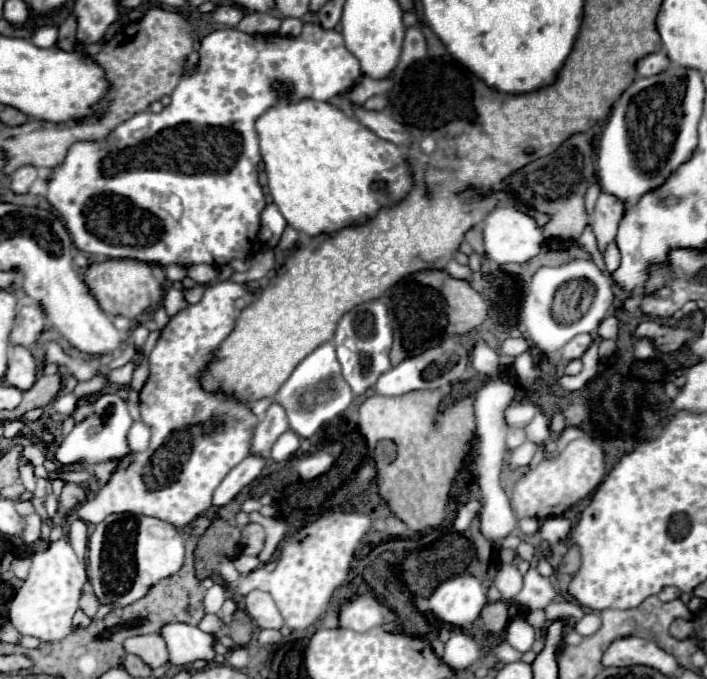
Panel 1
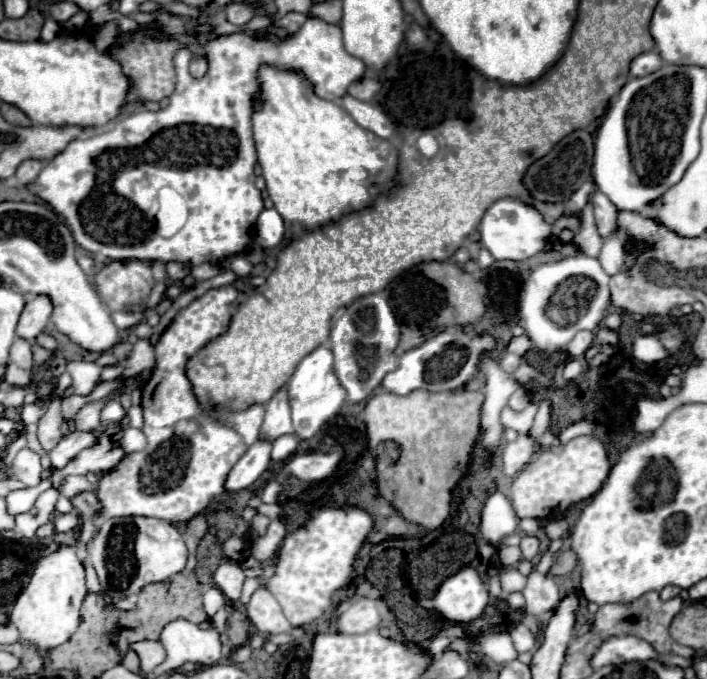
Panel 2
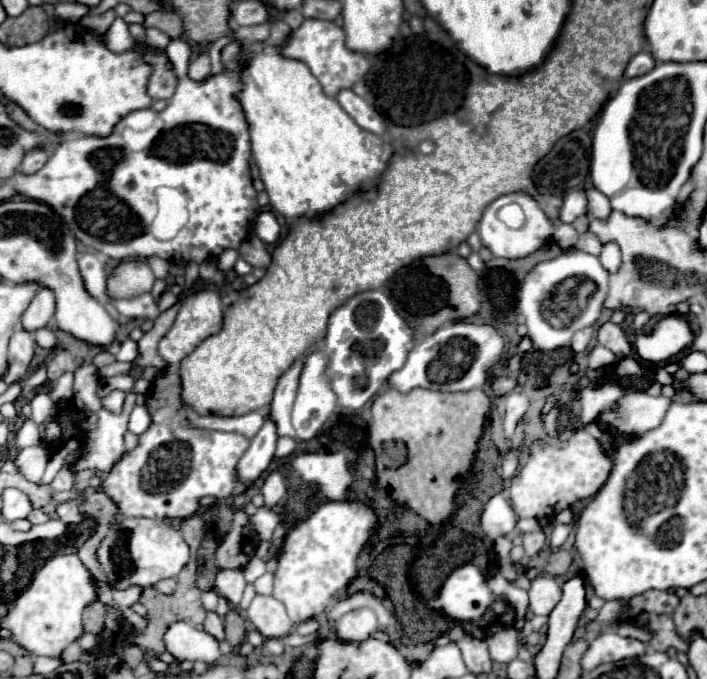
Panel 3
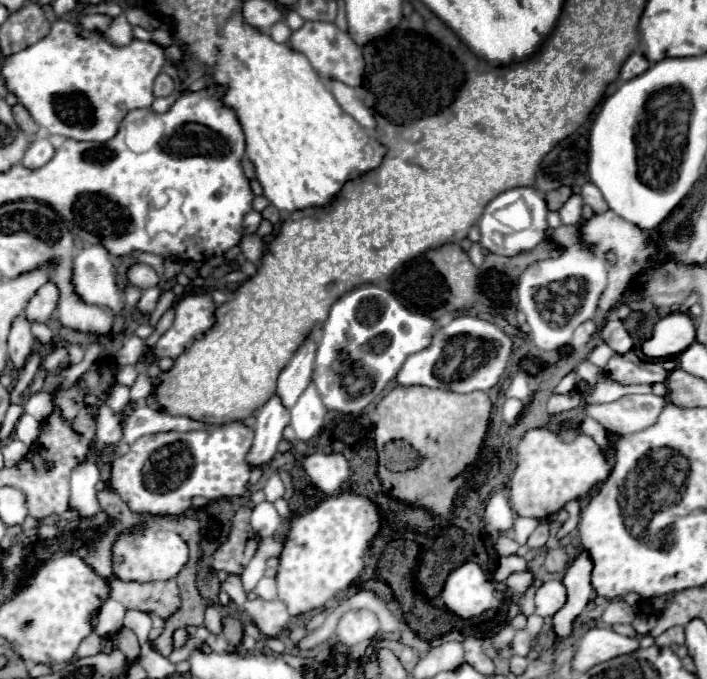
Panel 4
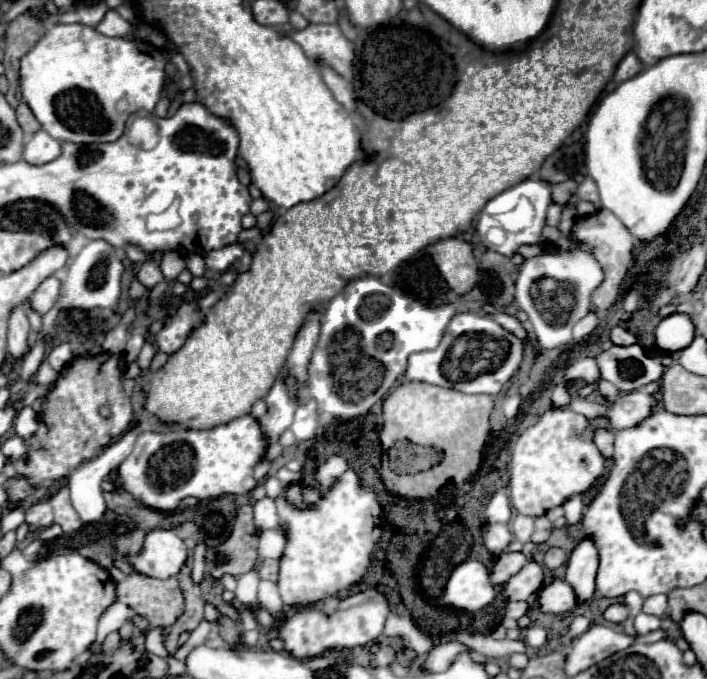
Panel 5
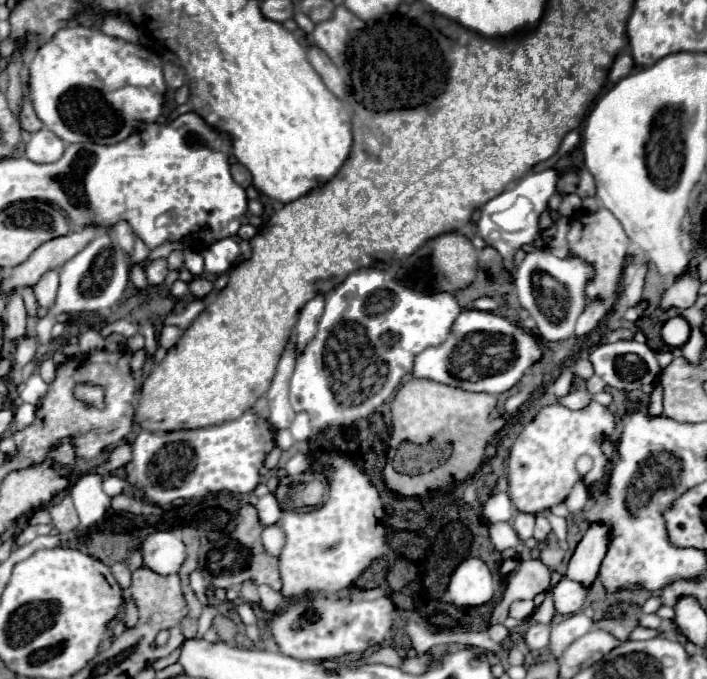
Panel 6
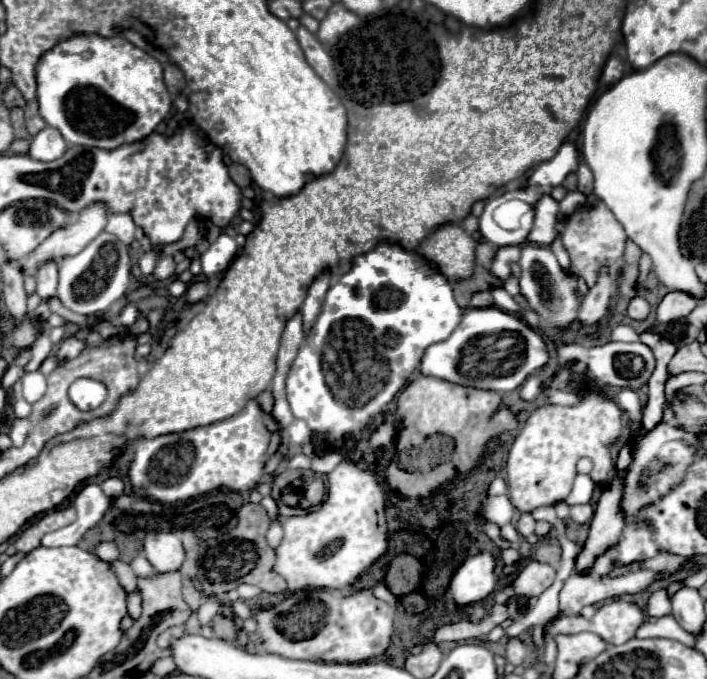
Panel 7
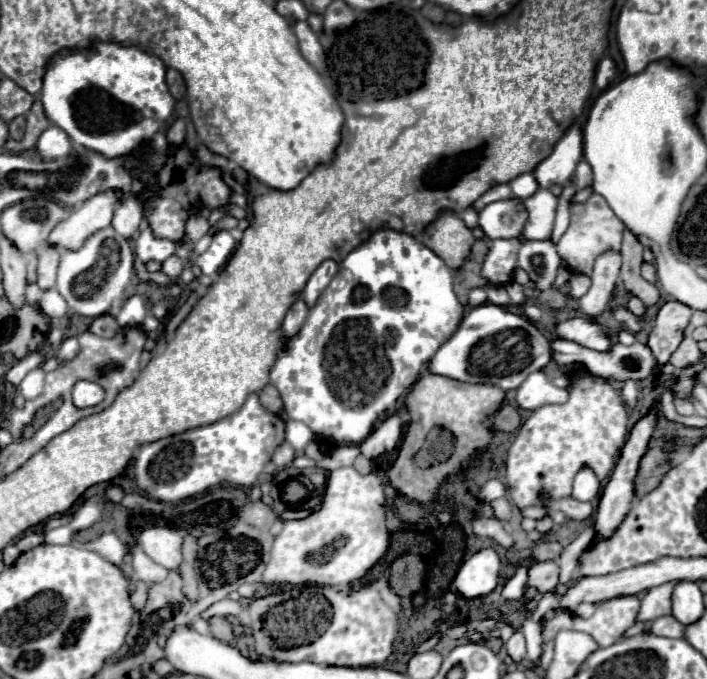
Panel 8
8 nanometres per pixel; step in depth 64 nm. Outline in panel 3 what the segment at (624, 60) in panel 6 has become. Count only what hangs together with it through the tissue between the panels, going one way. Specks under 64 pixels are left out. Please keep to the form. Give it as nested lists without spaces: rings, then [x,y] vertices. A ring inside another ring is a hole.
[[[638,52],[626,66],[626,72],[624,72],[624,78],[634,78],[634,76],[642,76],[646,74],[648,70],[652,70],[656,66],[656,60],[652,58],[650,52]]]

